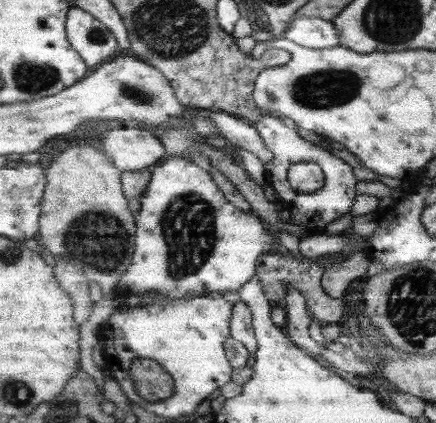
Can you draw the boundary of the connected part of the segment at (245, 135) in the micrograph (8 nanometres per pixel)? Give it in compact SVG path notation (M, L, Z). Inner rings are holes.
M213 110L209 120L216 123L216 128L222 137L253 152L261 159L265 167L269 162L273 162L276 154L272 150L268 150L266 140L262 138L260 130L256 128L253 122L234 116L230 112L216 110Z

